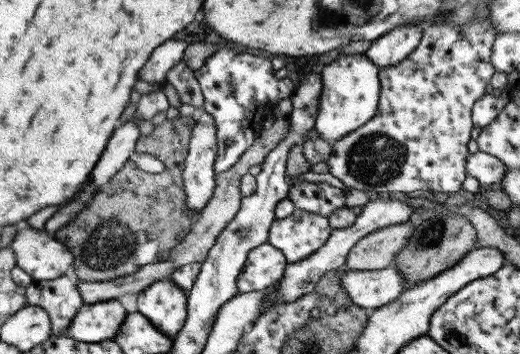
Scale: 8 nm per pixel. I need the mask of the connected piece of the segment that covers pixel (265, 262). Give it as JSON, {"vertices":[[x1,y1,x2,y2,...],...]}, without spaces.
{"vertices":[[266,242,248,253,237,278,239,293,264,290,277,284,288,265,281,250]]}

